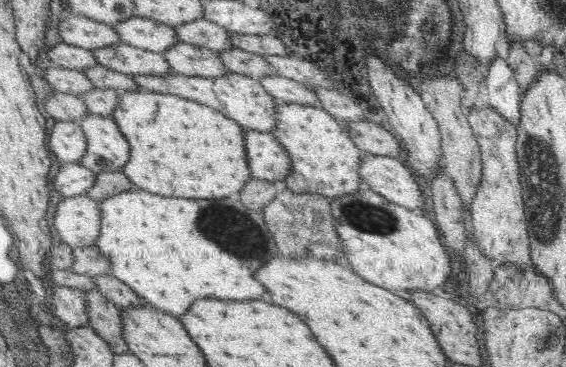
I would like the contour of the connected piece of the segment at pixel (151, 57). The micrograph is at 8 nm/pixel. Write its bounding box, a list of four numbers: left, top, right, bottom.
[90,44,173,76]

